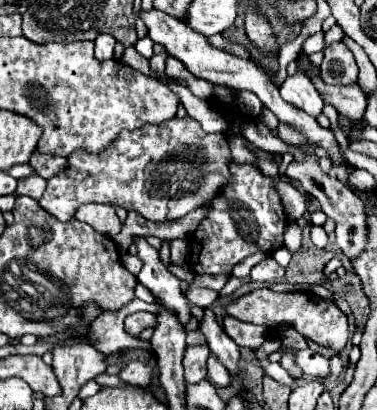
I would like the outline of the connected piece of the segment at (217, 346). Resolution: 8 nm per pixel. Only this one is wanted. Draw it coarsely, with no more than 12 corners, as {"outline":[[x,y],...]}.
{"outline":[[205,310],[199,330],[207,346],[225,364],[231,376],[239,376],[239,346]]}

